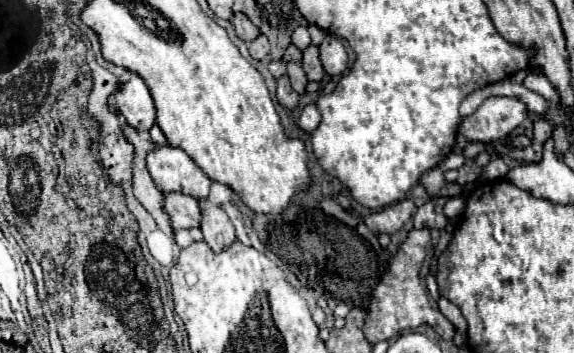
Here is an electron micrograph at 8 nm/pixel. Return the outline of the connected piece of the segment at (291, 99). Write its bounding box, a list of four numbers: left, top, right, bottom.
[277,76,299,108]

